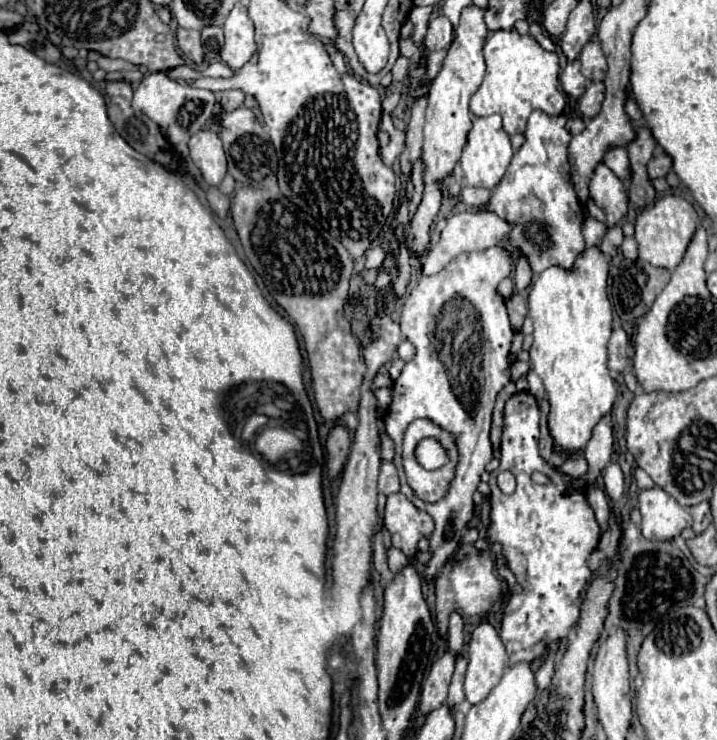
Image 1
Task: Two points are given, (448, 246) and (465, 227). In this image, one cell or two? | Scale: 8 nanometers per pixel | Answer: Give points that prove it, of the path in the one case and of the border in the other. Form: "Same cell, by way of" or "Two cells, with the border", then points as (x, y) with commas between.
Same cell, by way of (466, 242)

